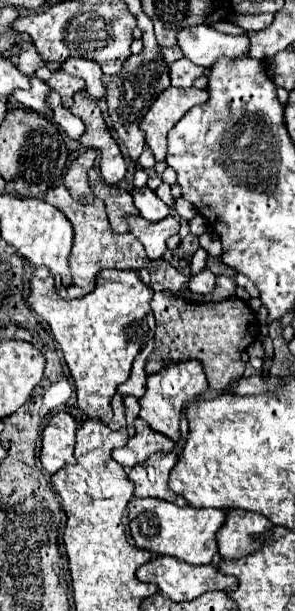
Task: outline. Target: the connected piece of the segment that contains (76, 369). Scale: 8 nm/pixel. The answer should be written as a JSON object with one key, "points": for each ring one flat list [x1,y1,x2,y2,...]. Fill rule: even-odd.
{"points":[[39,266,31,274,31,294,29,294,29,306,33,312,37,312,51,328,55,340,59,342,65,362,71,370,71,376,77,386,77,402,79,408,89,416,97,418,101,422,109,422,113,418,111,412,111,398,117,392,117,386,123,384,129,378,131,362,139,354,139,350,145,346,149,338,153,338,153,312,151,312,151,298,153,290,145,286,139,278,139,270,103,270,97,276,97,288,77,300,65,300,57,294,53,276,39,276]]}

